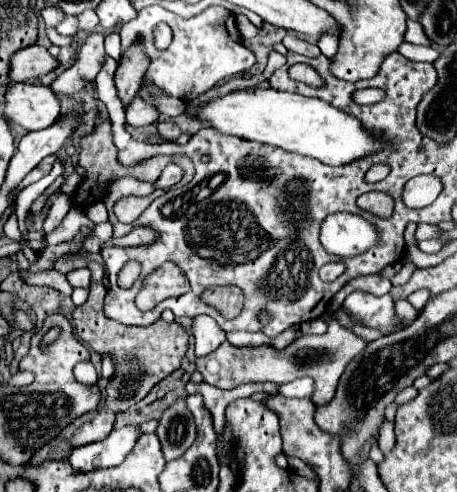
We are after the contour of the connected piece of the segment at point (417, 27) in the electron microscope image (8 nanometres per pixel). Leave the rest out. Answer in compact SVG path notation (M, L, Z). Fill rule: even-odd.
M408 19L408 31L406 31L404 41L414 43L414 45L428 45L430 43L430 39L424 35L422 25L418 21L414 21L414 19Z

